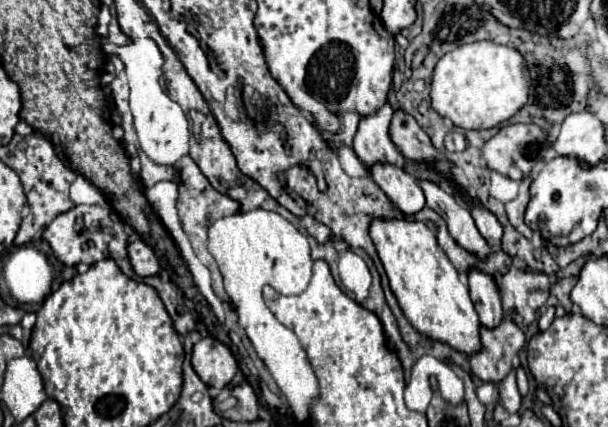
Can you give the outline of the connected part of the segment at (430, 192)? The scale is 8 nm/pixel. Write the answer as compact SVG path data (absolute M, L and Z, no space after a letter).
M420 180L420 188L424 190L426 204L434 208L448 222L448 230L452 238L462 248L478 254L478 258L486 258L490 254L490 246L474 226L474 218L470 210L464 204L460 204L452 194L444 192L438 182Z

